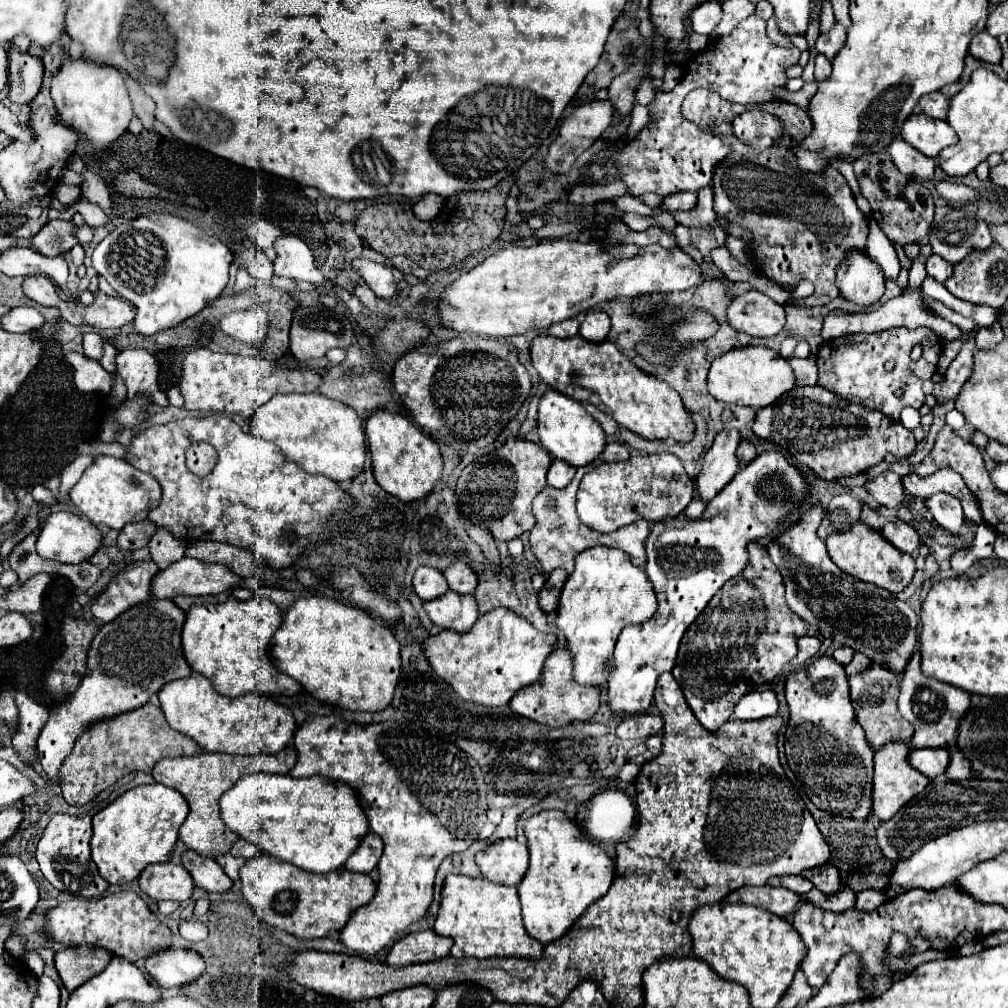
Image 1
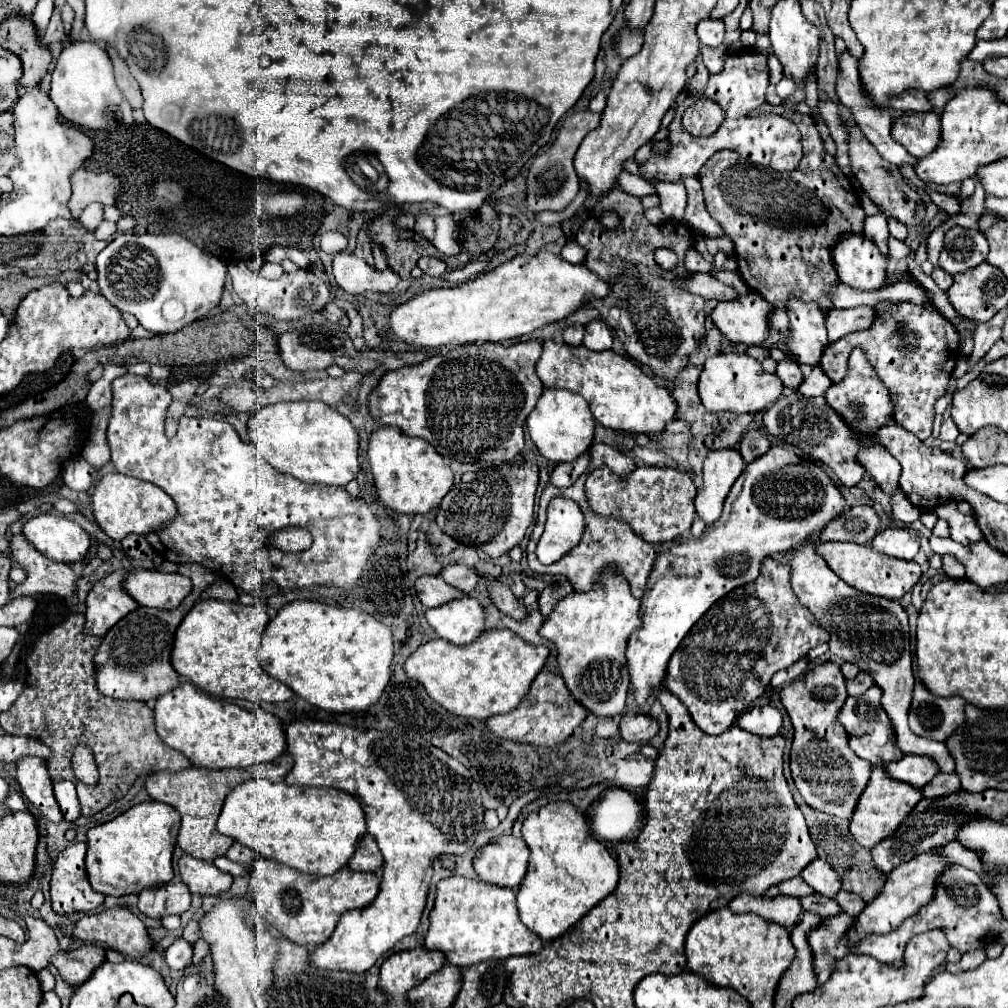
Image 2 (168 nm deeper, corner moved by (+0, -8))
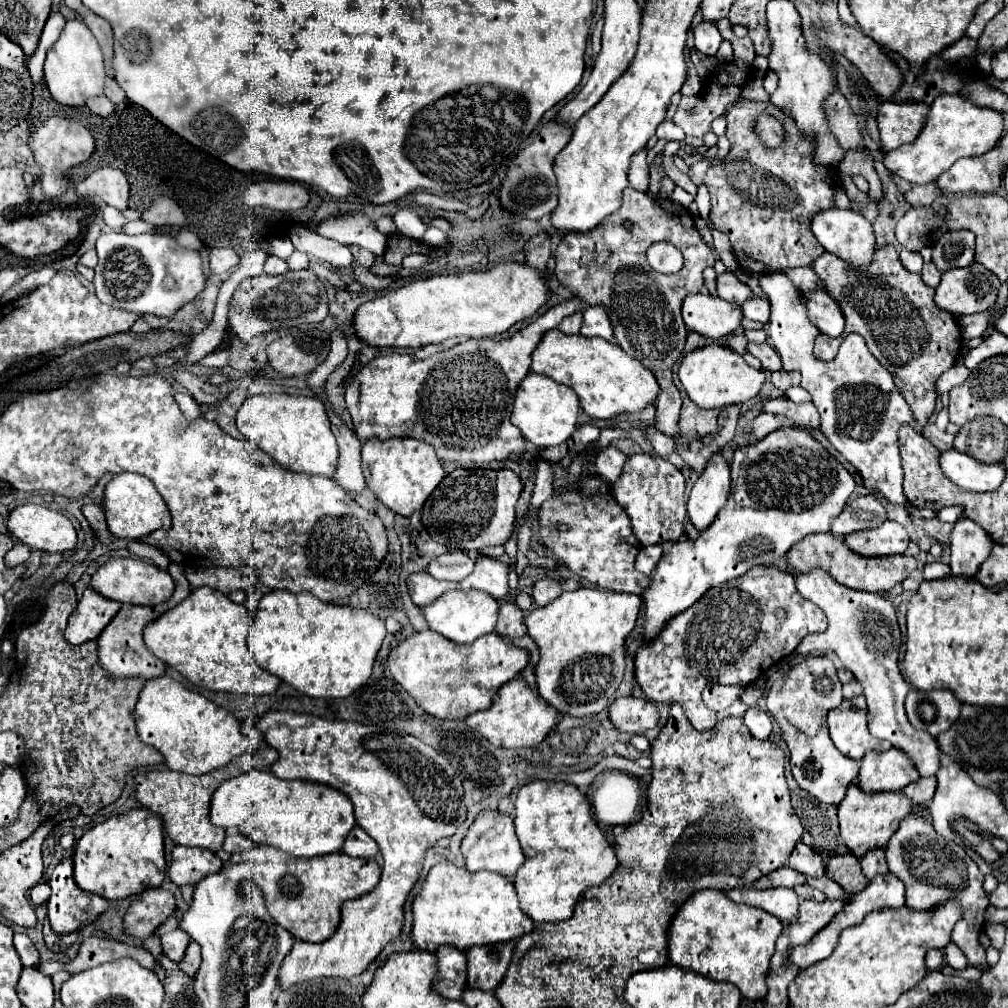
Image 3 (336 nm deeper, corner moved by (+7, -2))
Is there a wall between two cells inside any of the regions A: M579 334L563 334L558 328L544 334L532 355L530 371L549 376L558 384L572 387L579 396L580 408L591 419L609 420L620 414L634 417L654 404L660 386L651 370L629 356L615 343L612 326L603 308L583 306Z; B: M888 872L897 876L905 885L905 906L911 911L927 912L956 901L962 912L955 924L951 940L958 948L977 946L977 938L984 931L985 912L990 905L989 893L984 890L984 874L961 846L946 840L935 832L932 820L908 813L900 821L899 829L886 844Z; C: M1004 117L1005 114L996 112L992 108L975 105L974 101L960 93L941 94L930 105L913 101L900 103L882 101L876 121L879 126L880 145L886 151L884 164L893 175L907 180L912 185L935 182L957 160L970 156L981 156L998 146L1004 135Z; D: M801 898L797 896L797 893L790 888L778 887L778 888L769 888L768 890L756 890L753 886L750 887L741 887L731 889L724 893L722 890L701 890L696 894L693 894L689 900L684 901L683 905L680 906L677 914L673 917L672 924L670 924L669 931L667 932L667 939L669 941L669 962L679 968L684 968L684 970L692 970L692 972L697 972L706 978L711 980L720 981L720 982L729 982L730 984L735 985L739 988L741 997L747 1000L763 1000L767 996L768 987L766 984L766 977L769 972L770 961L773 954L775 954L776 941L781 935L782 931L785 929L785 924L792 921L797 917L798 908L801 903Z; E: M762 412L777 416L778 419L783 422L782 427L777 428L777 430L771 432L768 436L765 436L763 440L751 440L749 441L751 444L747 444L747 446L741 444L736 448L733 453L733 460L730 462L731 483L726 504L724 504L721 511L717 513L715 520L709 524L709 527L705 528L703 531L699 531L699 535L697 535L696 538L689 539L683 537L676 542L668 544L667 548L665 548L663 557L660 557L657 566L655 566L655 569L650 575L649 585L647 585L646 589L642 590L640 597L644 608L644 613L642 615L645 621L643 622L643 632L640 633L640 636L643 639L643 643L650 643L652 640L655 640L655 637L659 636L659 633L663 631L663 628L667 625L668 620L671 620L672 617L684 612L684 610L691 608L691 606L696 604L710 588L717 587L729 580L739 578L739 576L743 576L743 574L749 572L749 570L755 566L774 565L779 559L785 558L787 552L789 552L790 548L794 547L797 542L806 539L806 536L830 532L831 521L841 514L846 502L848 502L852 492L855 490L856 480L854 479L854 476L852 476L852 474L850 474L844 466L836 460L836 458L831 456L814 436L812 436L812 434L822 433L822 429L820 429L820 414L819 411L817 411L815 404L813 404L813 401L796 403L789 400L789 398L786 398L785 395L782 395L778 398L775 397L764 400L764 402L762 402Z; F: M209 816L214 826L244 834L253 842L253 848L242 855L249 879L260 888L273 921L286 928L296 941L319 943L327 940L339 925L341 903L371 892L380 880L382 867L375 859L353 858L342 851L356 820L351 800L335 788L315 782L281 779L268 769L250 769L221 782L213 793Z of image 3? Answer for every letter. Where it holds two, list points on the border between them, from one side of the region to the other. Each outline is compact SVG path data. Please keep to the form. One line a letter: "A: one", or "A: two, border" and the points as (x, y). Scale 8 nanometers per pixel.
A: two, border (580, 333), (589, 337), (598, 336), (612, 341)
B: one
C: two, border (930, 105), (923, 127), (915, 139), (908, 143), (902, 143), (886, 152)
D: two, border (726, 893), (731, 900), (760, 907), (775, 915), (783, 923)
E: two, border (783, 424), (798, 425), (812, 433)
F: two, border (254, 845), (272, 845), (300, 858), (313, 858), (341, 851)

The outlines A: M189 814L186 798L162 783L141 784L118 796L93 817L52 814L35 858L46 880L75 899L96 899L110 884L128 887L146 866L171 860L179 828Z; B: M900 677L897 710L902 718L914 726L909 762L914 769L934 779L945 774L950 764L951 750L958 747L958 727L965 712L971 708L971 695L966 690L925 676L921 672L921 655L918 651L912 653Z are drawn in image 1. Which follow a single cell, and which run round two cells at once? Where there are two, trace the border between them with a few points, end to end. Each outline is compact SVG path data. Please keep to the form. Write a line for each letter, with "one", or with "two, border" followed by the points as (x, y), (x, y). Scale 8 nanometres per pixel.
A: two, border (91, 817), (92, 833), (88, 845), (90, 856), (98, 873), (109, 884)
B: two, border (911, 747), (946, 748), (950, 751)

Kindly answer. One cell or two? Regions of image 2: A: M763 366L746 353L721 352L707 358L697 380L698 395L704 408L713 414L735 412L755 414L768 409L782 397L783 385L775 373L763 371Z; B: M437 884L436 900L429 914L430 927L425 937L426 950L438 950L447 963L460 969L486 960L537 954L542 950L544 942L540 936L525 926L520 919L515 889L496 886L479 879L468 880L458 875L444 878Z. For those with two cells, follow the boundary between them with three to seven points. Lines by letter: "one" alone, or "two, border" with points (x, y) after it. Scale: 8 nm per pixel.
A: one
B: one

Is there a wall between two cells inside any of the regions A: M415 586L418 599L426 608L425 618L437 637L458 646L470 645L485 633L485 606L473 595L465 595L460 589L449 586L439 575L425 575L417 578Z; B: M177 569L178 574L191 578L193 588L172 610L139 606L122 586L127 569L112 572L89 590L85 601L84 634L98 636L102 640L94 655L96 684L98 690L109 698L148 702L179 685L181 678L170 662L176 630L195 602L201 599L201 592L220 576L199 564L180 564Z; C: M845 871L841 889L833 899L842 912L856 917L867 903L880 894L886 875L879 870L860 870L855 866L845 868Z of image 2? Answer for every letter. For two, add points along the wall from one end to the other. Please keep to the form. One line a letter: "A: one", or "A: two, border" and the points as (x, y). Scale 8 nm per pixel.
A: two, border (464, 595), (446, 601), (436, 607), (426, 609)
B: two, border (139, 607), (136, 607), (122, 617), (101, 639)
C: two, border (841, 889), (855, 892), (866, 903)

